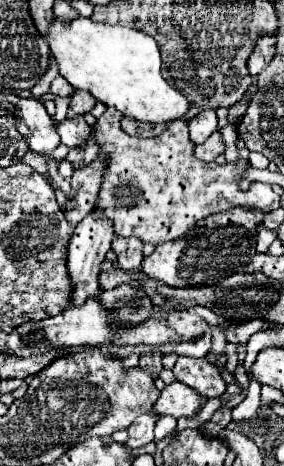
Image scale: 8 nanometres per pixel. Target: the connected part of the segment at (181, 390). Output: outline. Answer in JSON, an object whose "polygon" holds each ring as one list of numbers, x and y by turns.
{"polygon":[[173,382,161,390,161,396,157,398,153,412,157,416,173,416,179,418,191,418,199,414,207,400,199,396,195,390,185,386,183,382]]}

